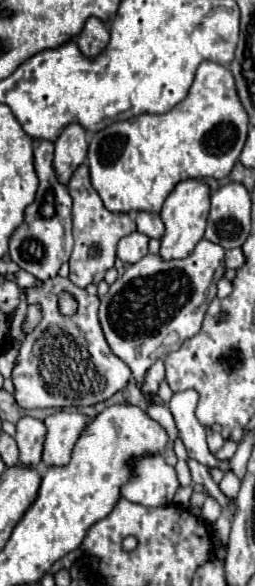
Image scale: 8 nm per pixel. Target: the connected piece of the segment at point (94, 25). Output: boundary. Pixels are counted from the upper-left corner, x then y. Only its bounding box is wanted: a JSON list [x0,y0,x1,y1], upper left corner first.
[77,17,109,57]

